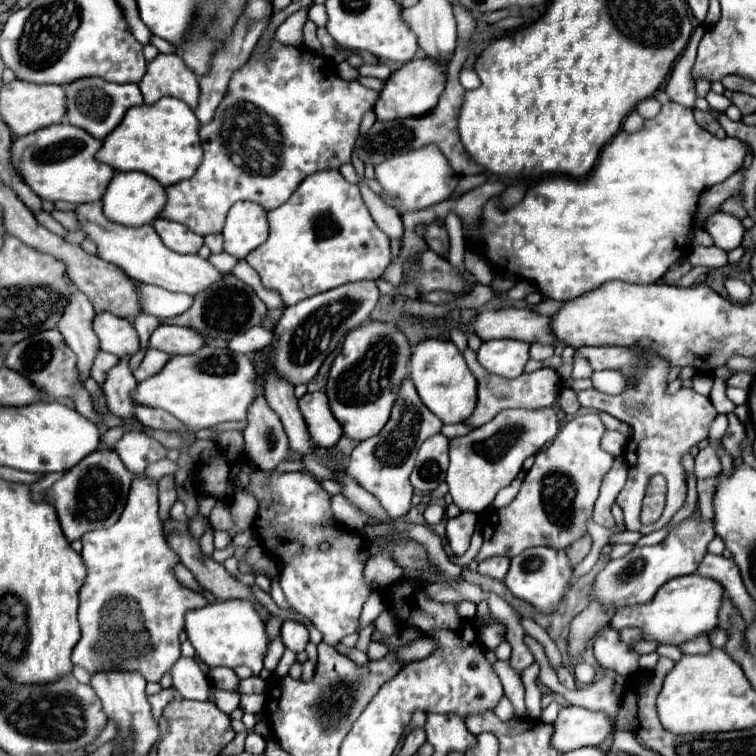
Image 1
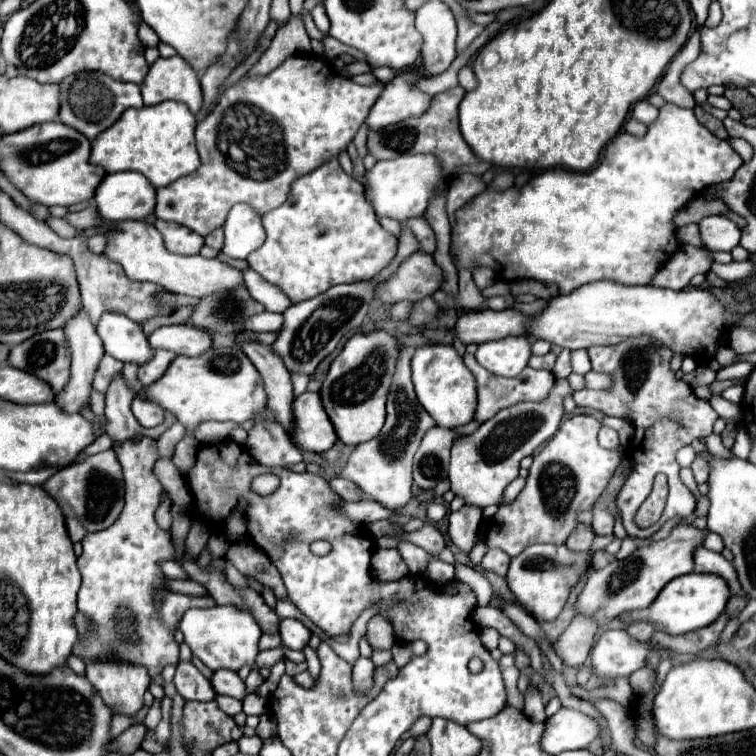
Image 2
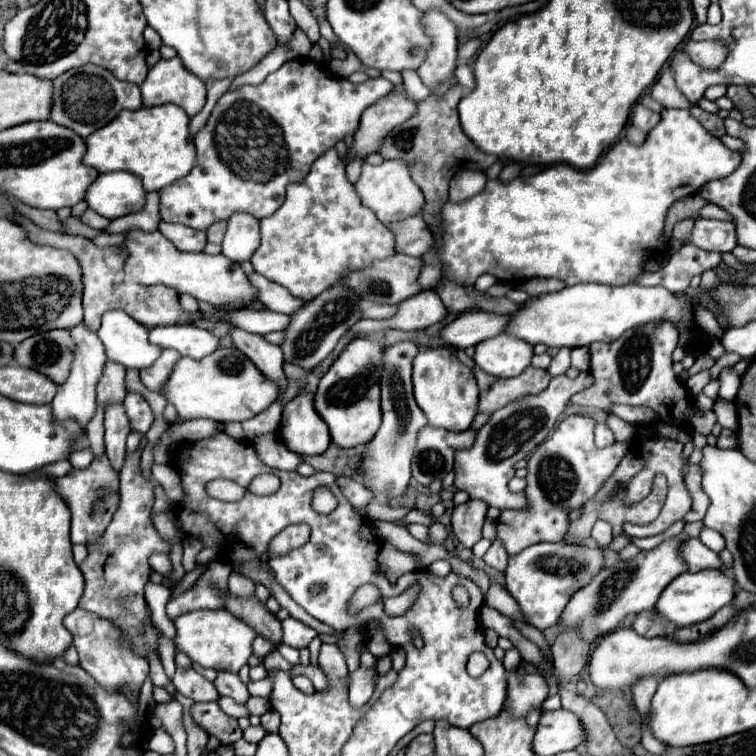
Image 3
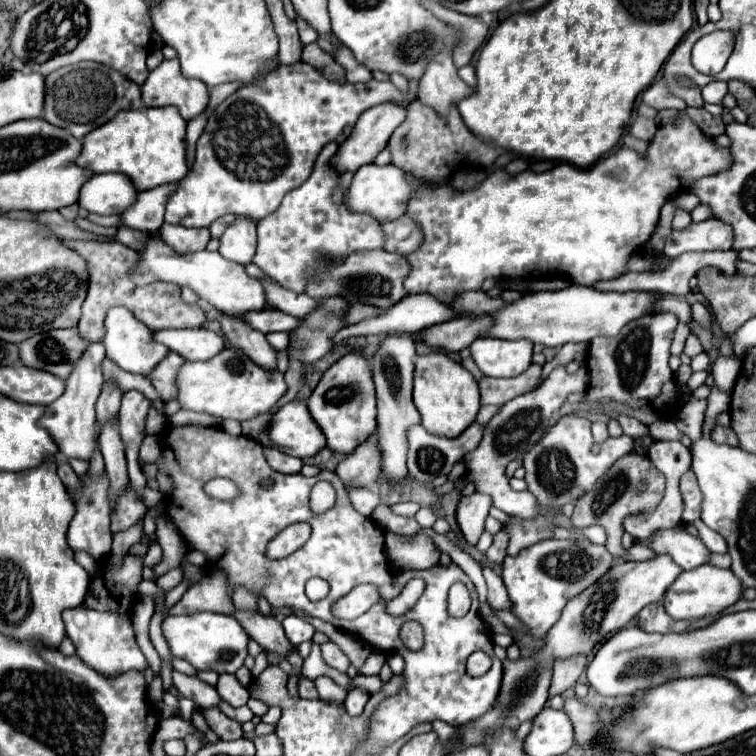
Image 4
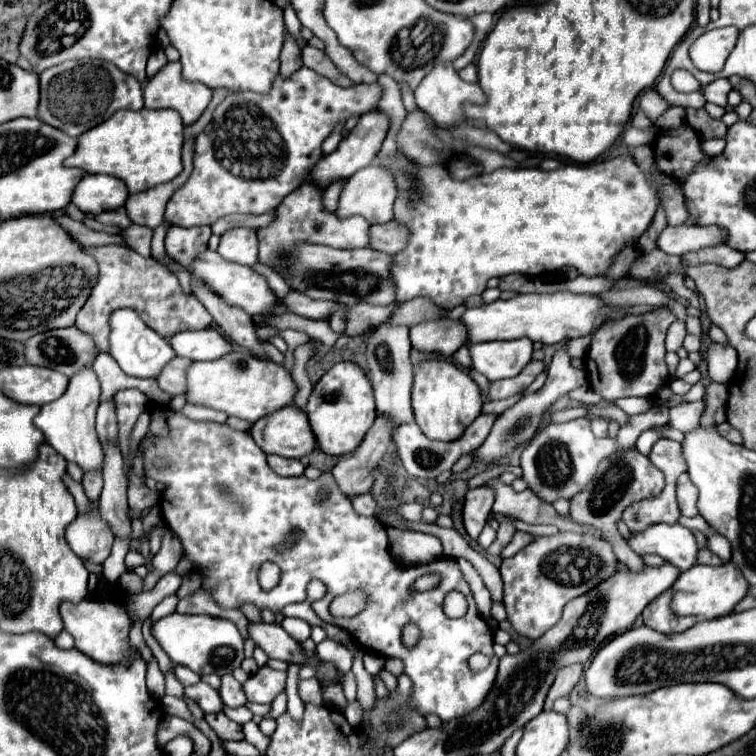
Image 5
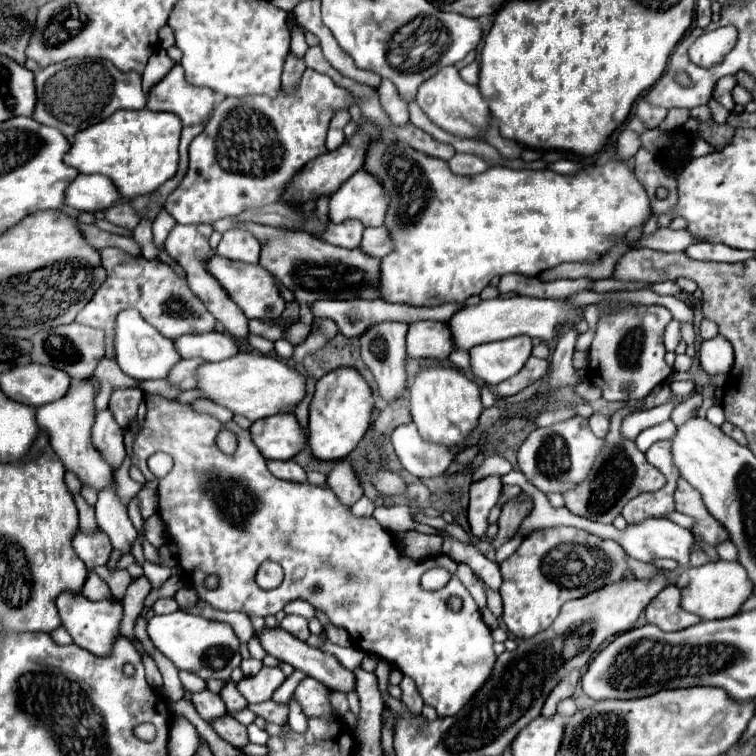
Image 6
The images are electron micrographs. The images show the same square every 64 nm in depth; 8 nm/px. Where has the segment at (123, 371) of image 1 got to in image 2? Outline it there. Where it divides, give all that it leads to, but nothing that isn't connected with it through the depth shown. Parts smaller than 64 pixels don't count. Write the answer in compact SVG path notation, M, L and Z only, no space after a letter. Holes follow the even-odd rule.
M120 374L120 378L116 378L116 382L112 382L112 386L108 386L108 394L106 394L106 418L108 418L108 428L106 434L114 438L114 442L122 442L130 436L141 434L143 436L151 437L157 440L162 433L164 433L174 422L176 417L170 413L165 413L164 422L155 428L142 428L132 410L132 398L136 396L136 392L128 386L124 374Z

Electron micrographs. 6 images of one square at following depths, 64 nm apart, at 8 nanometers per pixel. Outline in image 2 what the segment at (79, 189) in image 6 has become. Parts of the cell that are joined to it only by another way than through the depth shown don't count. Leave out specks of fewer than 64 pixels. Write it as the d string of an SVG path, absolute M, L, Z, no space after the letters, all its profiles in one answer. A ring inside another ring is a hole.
M114 172L102 180L102 184L96 190L94 200L96 200L100 216L110 222L142 220L150 216L156 208L156 188L140 172Z

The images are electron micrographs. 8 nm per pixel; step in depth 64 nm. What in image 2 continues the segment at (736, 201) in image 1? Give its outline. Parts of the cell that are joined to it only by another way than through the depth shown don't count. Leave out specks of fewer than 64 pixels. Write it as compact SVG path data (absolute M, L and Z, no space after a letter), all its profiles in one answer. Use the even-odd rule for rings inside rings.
M696 198L696 200L692 200L692 202L678 214L676 222L678 222L680 226L686 226L686 224L690 224L690 222L700 222L700 220L702 220L704 216L708 216L708 214L724 214L724 212L728 212L728 210L730 210L728 204L722 202L722 200L706 202L706 200L702 200L702 198Z

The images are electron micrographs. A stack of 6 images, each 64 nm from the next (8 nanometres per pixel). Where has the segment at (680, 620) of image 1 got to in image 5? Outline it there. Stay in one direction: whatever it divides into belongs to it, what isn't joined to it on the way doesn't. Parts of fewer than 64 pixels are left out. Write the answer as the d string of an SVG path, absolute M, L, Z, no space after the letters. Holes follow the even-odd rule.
M726 562L722 566L692 566L690 570L682 572L678 580L672 586L672 612L678 616L696 616L698 620L712 620L718 616L724 616L734 610L734 606L746 596L748 592L748 582L740 576L740 570L732 564Z

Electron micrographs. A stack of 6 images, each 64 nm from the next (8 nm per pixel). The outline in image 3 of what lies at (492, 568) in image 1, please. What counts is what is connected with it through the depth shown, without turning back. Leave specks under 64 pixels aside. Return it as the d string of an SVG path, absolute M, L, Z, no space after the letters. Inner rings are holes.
M492 542L492 546L488 548L488 552L484 554L482 560L484 560L488 566L504 572L506 566L508 566L508 552L504 550L504 546L502 546L500 542Z

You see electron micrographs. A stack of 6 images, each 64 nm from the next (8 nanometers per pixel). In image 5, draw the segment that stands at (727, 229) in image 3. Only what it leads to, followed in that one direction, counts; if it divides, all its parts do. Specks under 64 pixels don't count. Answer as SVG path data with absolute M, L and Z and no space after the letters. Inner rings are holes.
M684 224L684 226L668 226L658 238L658 248L666 254L682 256L692 250L702 250L708 246L726 244L726 230L720 226L700 226L700 224Z

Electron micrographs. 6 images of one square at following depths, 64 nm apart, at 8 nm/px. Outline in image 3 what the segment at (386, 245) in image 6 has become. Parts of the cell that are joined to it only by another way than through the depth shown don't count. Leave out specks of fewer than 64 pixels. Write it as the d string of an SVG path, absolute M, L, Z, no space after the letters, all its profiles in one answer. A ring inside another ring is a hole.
M412 216L388 226L396 236L396 252L408 256L422 256L432 248L432 232L422 216Z

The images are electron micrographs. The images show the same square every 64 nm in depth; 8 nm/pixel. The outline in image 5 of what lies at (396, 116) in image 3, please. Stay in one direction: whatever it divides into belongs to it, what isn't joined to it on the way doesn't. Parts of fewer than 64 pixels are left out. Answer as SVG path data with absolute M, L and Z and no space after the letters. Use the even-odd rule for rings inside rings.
M380 108L362 114L362 116L358 118L358 124L354 126L354 130L340 142L340 146L336 148L336 152L332 152L332 154L328 154L328 156L322 156L320 162L312 168L312 172L310 172L312 182L318 182L318 186L324 186L324 188L326 188L326 186L332 184L334 180L350 178L350 176L352 176L354 172L358 172L360 168L372 164L374 158L376 158L376 154L378 154L378 150L382 148L382 142L384 142L386 134L388 134L390 126L392 126L390 116L388 116L386 112L382 112Z

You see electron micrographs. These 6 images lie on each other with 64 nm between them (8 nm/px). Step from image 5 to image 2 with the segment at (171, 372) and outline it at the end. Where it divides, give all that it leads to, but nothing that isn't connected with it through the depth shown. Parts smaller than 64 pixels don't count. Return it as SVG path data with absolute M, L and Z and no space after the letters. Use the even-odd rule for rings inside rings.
M156 350L156 354L152 356L150 362L146 362L144 366L140 366L138 370L138 380L146 386L146 384L152 384L156 382L164 372L166 368L170 366L170 362L176 358L176 354L168 352L168 350Z

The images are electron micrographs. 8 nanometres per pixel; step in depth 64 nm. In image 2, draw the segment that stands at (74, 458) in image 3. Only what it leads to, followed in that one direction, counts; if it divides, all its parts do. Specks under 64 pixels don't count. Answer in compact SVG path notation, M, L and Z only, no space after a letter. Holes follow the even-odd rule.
M103 434L100 437L98 437L88 448L84 450L78 457L80 459L86 458L86 456L94 455L99 452L108 450L112 448L113 441L110 439L110 437L107 434Z

